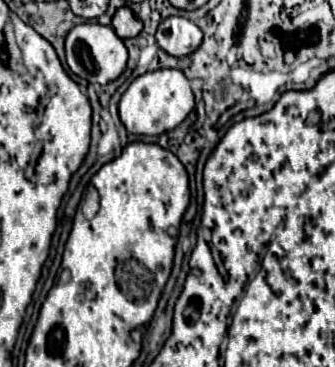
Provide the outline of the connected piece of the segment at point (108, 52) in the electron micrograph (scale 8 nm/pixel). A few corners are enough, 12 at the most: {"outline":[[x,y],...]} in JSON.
{"outline":[[81,23],[65,39],[69,69],[93,85],[125,71],[111,27]]}

